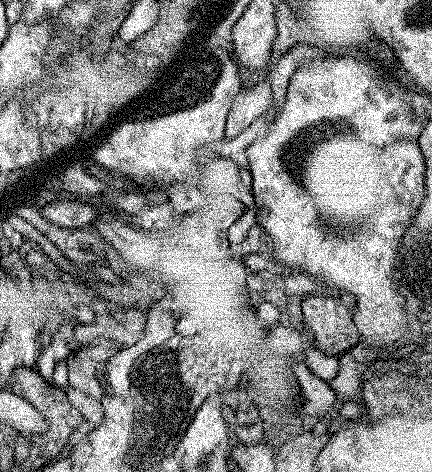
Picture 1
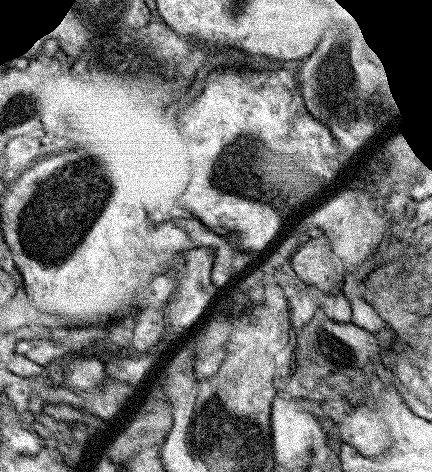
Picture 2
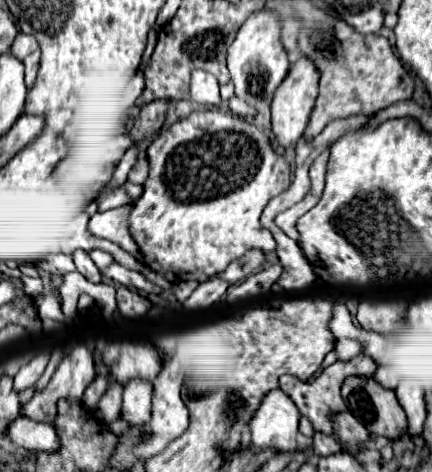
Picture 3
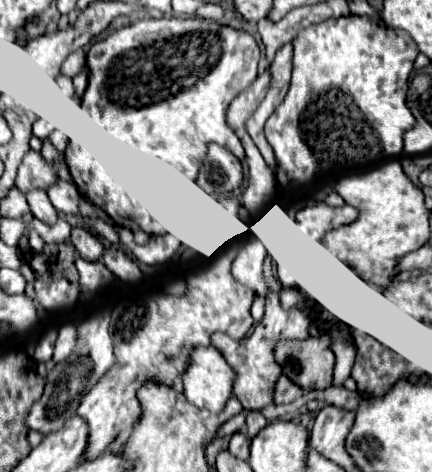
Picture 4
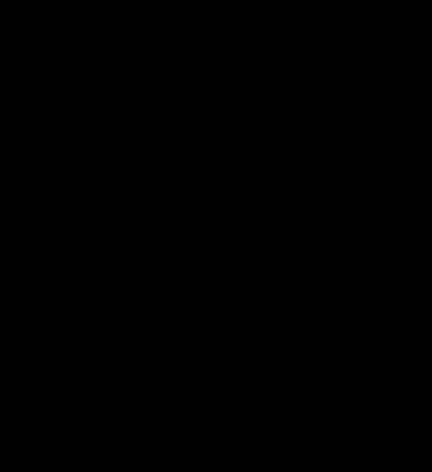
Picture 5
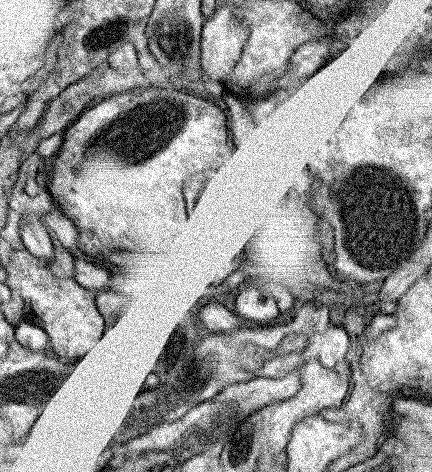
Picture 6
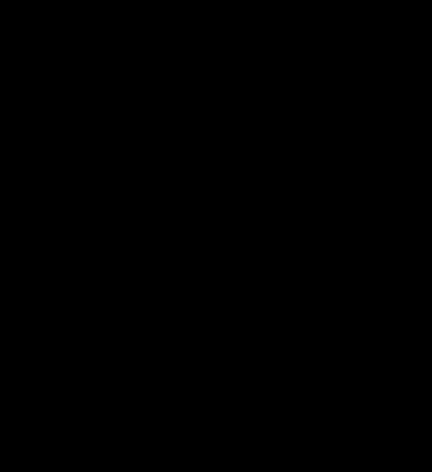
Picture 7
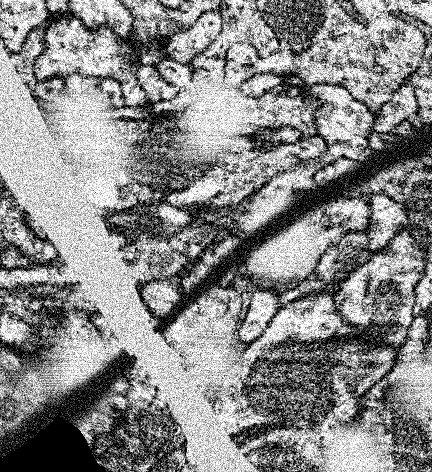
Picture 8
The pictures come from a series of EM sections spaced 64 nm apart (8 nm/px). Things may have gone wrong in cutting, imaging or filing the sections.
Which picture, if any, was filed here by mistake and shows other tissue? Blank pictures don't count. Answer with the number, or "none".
8

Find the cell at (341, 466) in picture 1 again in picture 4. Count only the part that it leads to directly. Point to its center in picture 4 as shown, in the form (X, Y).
(423, 431)

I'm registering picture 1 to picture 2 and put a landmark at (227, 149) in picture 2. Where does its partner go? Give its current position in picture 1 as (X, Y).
(321, 126)

